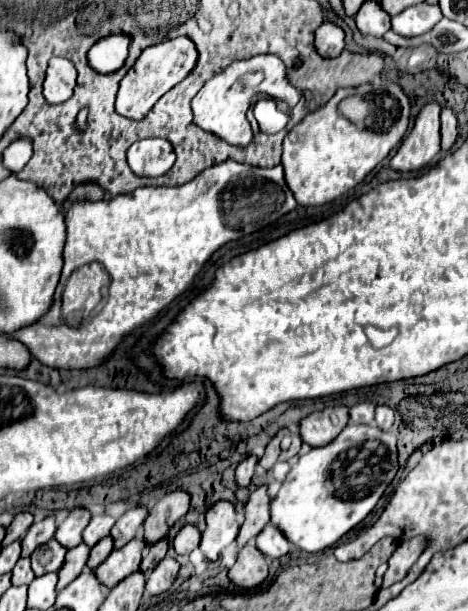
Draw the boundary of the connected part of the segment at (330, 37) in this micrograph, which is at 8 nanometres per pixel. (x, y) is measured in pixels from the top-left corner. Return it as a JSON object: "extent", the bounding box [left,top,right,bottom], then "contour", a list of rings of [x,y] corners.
{"extent":[315,21,343,57],"contour":[[[325,21],[315,31],[315,49],[321,57],[337,57],[343,51],[343,29],[331,21]]]}

